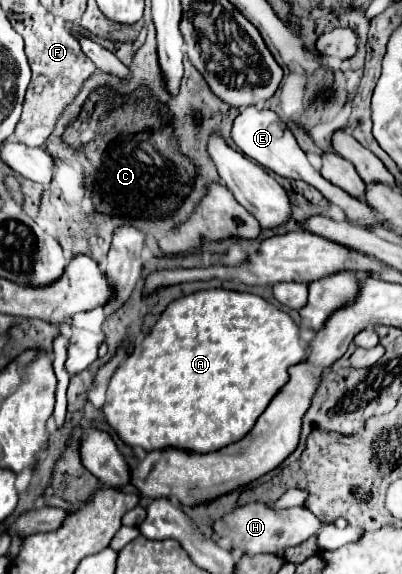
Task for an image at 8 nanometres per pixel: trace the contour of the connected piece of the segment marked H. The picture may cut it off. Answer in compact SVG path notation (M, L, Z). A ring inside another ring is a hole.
M249 504L243 508L235 508L229 516L217 520L213 524L213 530L217 536L227 536L233 540L233 548L245 552L245 554L281 554L287 546L297 546L303 540L317 536L317 544L321 550L335 550L349 542L349 528L339 530L335 526L321 524L307 508L295 506L287 510L271 510L271 504Z

